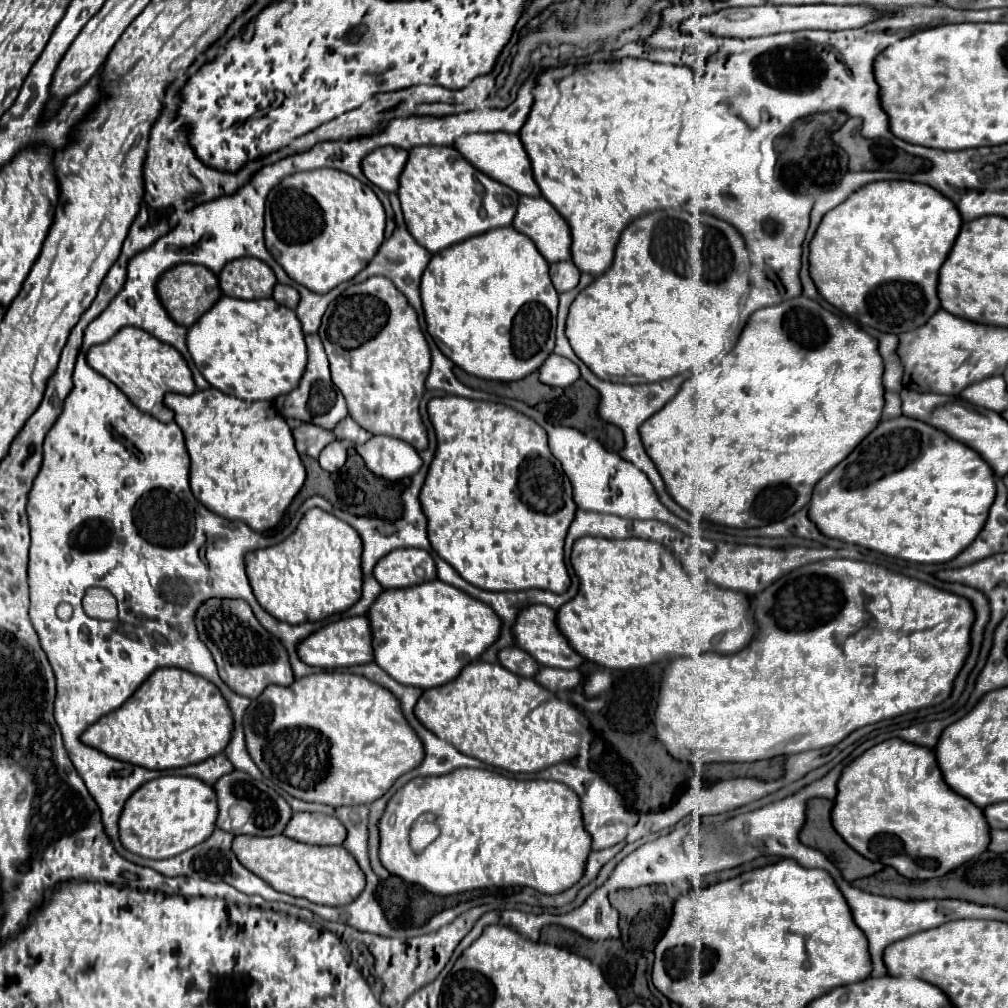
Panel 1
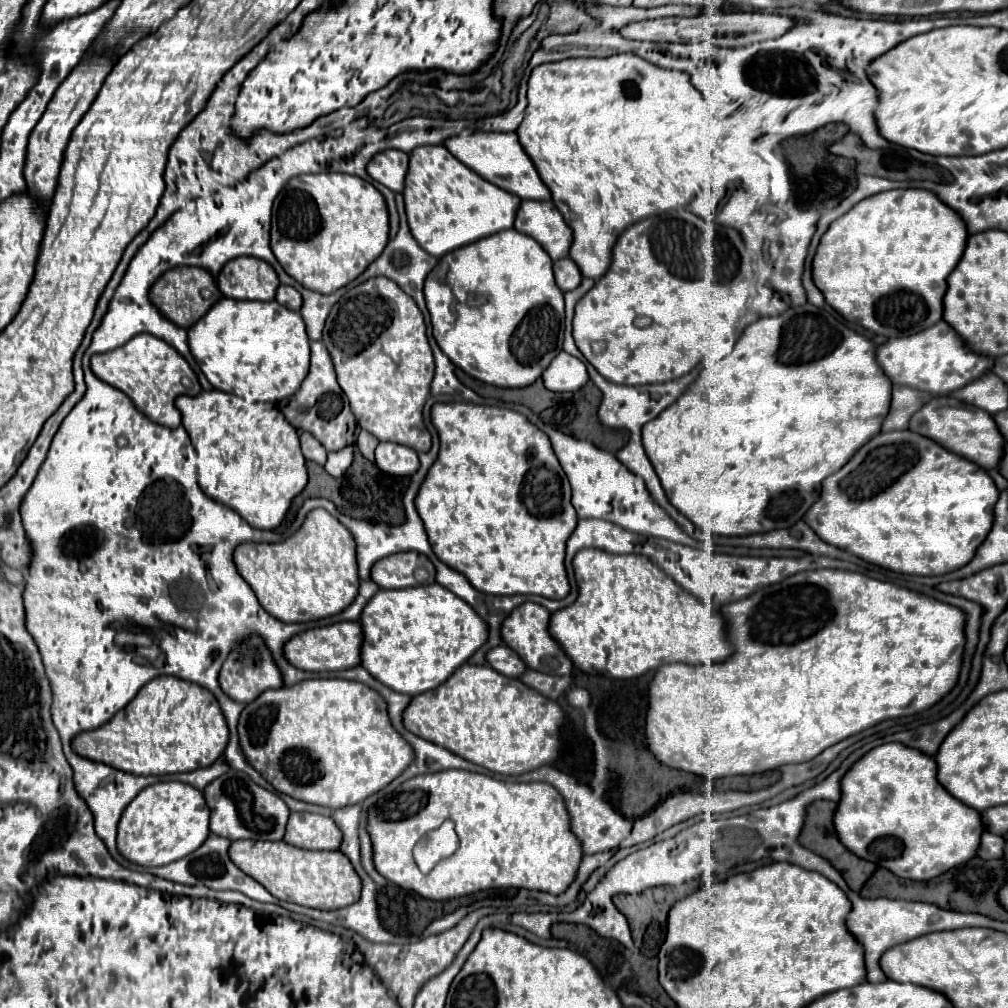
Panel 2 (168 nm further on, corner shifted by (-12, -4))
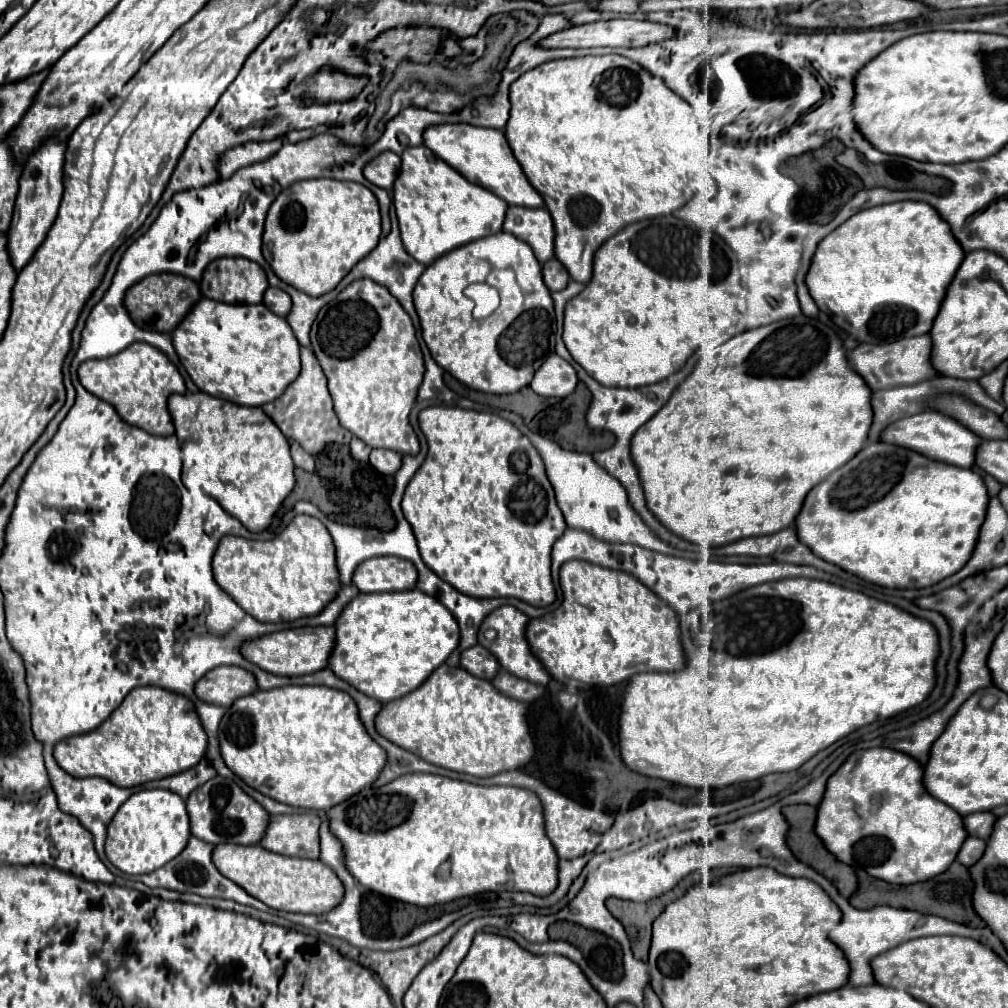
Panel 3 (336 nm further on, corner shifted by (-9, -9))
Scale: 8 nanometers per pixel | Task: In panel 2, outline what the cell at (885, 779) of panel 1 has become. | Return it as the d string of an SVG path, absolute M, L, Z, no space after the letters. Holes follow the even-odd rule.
M882 744L866 752L856 760L840 780L842 798L834 812L834 828L838 826L838 840L858 858L870 860L882 868L888 868L898 878L930 880L950 868L966 864L974 858L980 836L984 832L980 814L950 796L936 780L936 762L932 756L904 744Z

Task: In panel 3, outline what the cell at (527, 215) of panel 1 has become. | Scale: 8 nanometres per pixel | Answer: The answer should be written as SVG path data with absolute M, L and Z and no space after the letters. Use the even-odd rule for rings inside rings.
M509 207L503 231L515 235L517 239L531 245L539 263L545 263L555 257L555 231L553 219L547 209L529 209L529 207Z

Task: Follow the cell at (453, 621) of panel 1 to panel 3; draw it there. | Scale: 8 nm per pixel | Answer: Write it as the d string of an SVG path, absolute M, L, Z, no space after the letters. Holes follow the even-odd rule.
M419 589L397 593L359 593L343 609L335 627L337 643L329 659L329 669L357 687L361 693L379 699L381 703L389 703L419 689L427 677L449 659L451 651L455 651L461 641L461 631L451 611L441 601Z

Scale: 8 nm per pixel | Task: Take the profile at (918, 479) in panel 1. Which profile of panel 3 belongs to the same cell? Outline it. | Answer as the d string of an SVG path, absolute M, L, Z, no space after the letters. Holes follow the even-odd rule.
M879 441L863 447L849 463L813 487L795 523L799 539L821 559L883 587L921 589L963 569L977 543L987 507L987 487L973 469L941 463L917 451Z

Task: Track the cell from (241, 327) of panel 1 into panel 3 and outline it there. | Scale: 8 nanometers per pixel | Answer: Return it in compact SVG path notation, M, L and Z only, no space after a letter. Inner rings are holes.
M203 299L173 331L173 345L181 365L195 385L213 397L239 405L261 407L275 401L299 377L299 343L285 317L259 305L225 305Z

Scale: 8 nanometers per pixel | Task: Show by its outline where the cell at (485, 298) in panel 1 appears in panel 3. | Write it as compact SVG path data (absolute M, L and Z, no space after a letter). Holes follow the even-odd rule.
M499 231L495 235L477 239L473 243L467 243L463 247L457 247L455 251L449 251L447 255L439 257L435 263L427 265L423 275L419 277L419 283L413 291L415 309L421 319L423 339L433 355L433 359L449 371L455 379L465 383L471 389L483 391L483 393L515 393L523 387L527 387L535 375L535 371L543 365L543 361L553 353L551 335L553 335L553 323L555 323L555 309L551 291L547 285L543 285L541 265L535 259L531 247L519 239L515 239L511 233ZM471 283L487 283L495 287L501 295L501 305L493 315L487 319L473 319L471 309L473 303L463 295L463 289Z

